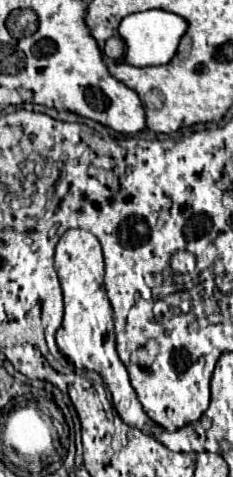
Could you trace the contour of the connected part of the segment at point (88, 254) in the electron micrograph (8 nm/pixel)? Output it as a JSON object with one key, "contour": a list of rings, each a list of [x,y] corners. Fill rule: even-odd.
{"contour":[[[82,228],[66,230],[56,244],[54,266],[64,290],[64,322],[56,332],[56,344],[60,356],[66,358],[76,368],[84,368],[84,370],[90,368],[98,372],[108,384],[108,390],[112,394],[112,404],[120,414],[120,418],[128,426],[140,428],[142,432],[150,432],[154,438],[158,438],[160,434],[164,434],[164,428],[152,422],[142,410],[142,404],[138,402],[136,392],[128,380],[126,366],[116,354],[112,306],[104,288],[104,256],[98,238],[90,230],[82,230]]]}

